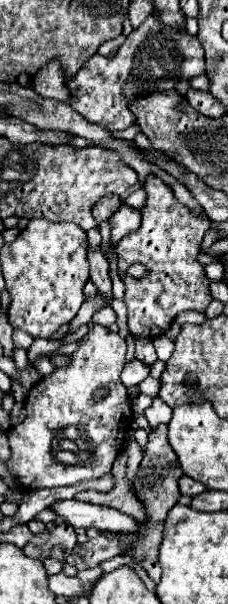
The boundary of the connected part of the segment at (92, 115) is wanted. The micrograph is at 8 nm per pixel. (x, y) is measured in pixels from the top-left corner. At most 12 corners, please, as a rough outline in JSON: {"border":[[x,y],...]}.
{"border":[[148,16],[114,58],[92,56],[66,88],[110,132],[134,124],[136,88],[204,74],[186,30]]}

